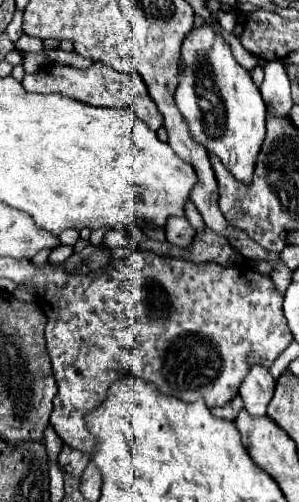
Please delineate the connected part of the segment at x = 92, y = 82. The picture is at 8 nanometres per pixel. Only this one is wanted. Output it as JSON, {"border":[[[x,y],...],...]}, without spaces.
{"border":[[[93,63],[89,69],[75,69],[67,65],[47,65],[33,75],[25,75],[21,83],[31,93],[61,93],[75,101],[95,105],[95,107],[131,107],[131,111],[139,119],[143,119],[153,131],[157,131],[163,125],[163,117],[157,105],[151,101],[139,73],[119,73],[113,67],[103,63]]]}

